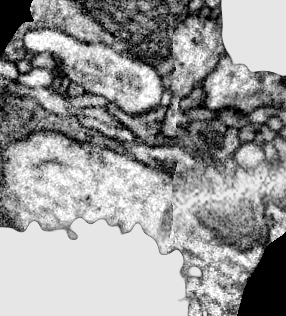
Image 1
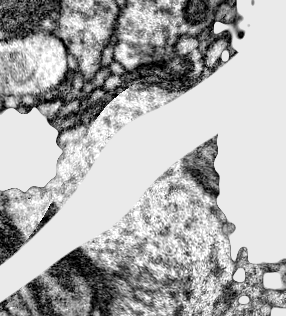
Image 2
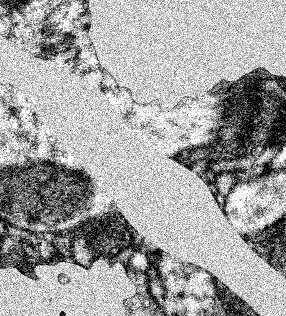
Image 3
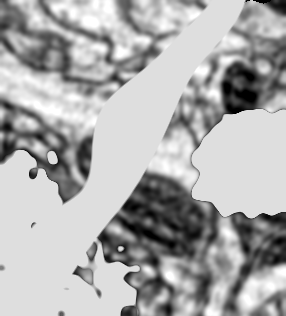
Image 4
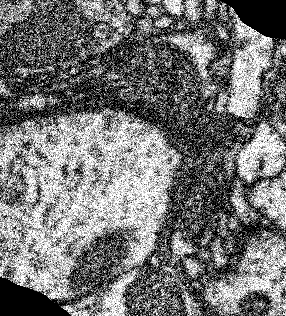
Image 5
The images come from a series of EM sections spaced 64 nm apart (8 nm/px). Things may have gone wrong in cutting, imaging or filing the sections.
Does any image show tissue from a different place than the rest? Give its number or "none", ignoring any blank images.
4

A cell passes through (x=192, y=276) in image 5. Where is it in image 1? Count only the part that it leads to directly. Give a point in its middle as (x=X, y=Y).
(x=250, y=157)

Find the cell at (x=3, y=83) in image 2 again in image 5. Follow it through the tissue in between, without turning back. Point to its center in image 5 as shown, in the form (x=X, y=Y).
(x=263, y=156)

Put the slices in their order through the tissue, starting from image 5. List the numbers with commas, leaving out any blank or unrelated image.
5, 3, 2, 1

